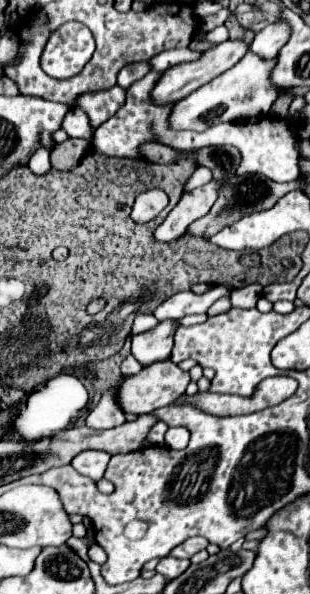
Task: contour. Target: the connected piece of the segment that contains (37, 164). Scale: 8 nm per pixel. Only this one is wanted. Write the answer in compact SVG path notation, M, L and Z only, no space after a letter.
M41 146L41 150L37 150L37 152L33 152L33 156L31 156L31 160L27 162L27 166L31 168L31 172L33 174L45 174L49 168L51 168L51 162L49 162L49 148L47 146Z

